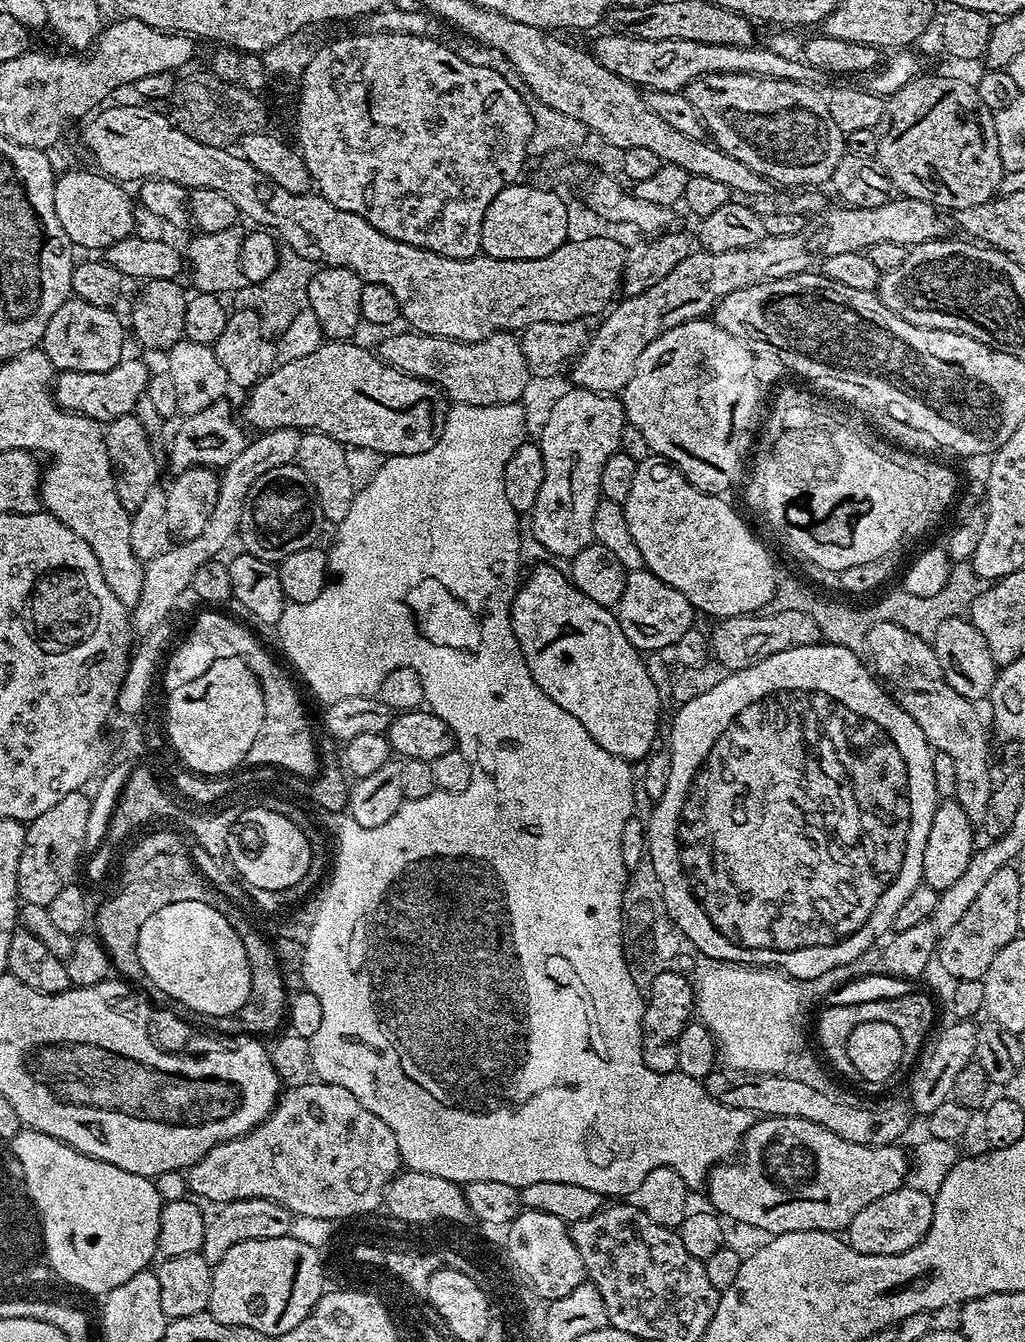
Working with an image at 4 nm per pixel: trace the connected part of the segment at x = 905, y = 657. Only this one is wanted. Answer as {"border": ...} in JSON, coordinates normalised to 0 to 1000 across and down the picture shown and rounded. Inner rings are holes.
{"border":[[[857,463],[847,468],[843,474],[851,489],[852,500],[867,518],[900,544],[906,557],[928,564],[933,576],[930,595],[941,610],[948,614],[958,614],[971,583],[970,576],[963,570],[962,545],[957,530],[926,507],[904,477],[870,463]]]}

